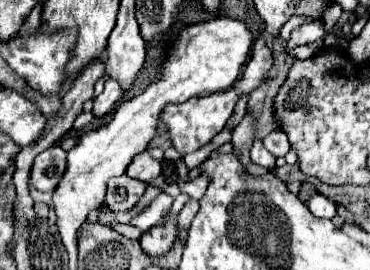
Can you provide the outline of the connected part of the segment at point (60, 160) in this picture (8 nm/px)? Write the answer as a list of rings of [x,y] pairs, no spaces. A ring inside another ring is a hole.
[[[52,146],[34,158],[30,172],[30,184],[40,192],[52,192],[66,170],[66,152],[60,146]]]

